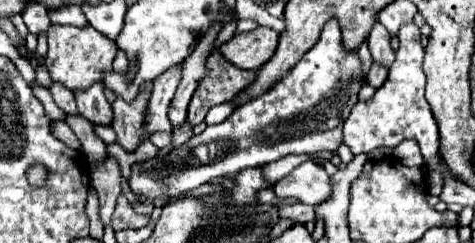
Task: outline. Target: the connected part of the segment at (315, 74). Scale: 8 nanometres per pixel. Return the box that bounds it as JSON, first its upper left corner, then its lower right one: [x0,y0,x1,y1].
[130,18,364,200]

